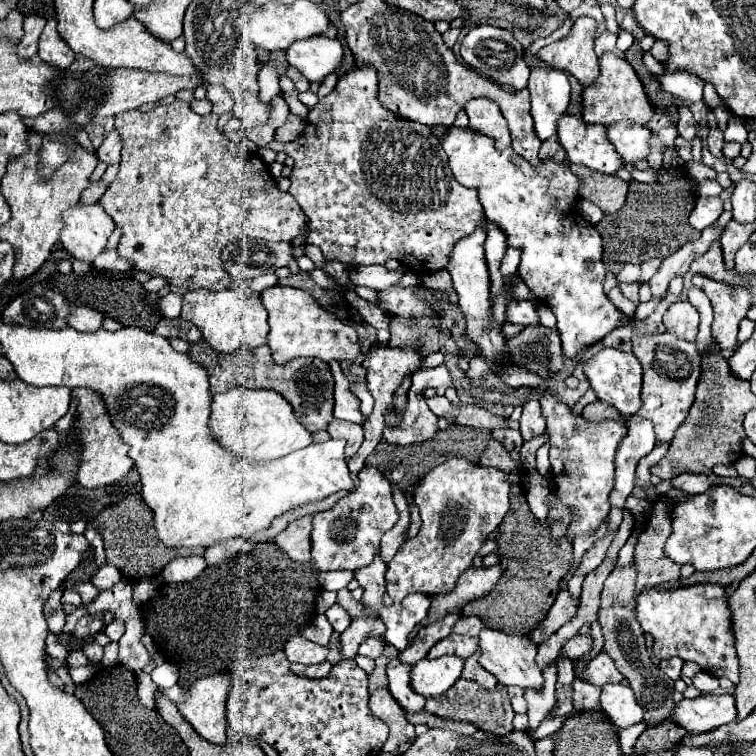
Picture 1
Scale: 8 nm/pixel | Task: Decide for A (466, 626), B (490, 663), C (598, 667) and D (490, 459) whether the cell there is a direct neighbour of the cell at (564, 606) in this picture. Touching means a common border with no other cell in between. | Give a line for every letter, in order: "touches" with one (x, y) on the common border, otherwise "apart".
A: apart
B: touches (533, 640)
C: apart
D: touches (548, 610)

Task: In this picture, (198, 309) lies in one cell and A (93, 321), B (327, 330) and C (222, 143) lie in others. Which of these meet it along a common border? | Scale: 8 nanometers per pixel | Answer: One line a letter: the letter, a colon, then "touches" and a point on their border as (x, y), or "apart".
A: apart
B: touches (266, 319)
C: touches (205, 288)

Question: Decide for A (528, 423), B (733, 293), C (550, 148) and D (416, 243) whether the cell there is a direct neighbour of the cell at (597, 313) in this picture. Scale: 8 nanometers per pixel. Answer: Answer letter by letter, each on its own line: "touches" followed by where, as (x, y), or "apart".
A: apart
B: apart
C: touches (554, 159)
D: touches (463, 184)

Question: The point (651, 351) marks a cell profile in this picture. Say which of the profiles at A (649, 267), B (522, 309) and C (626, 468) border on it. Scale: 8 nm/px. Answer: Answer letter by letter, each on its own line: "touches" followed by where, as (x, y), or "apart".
A: apart
B: apart
C: touches (652, 427)

